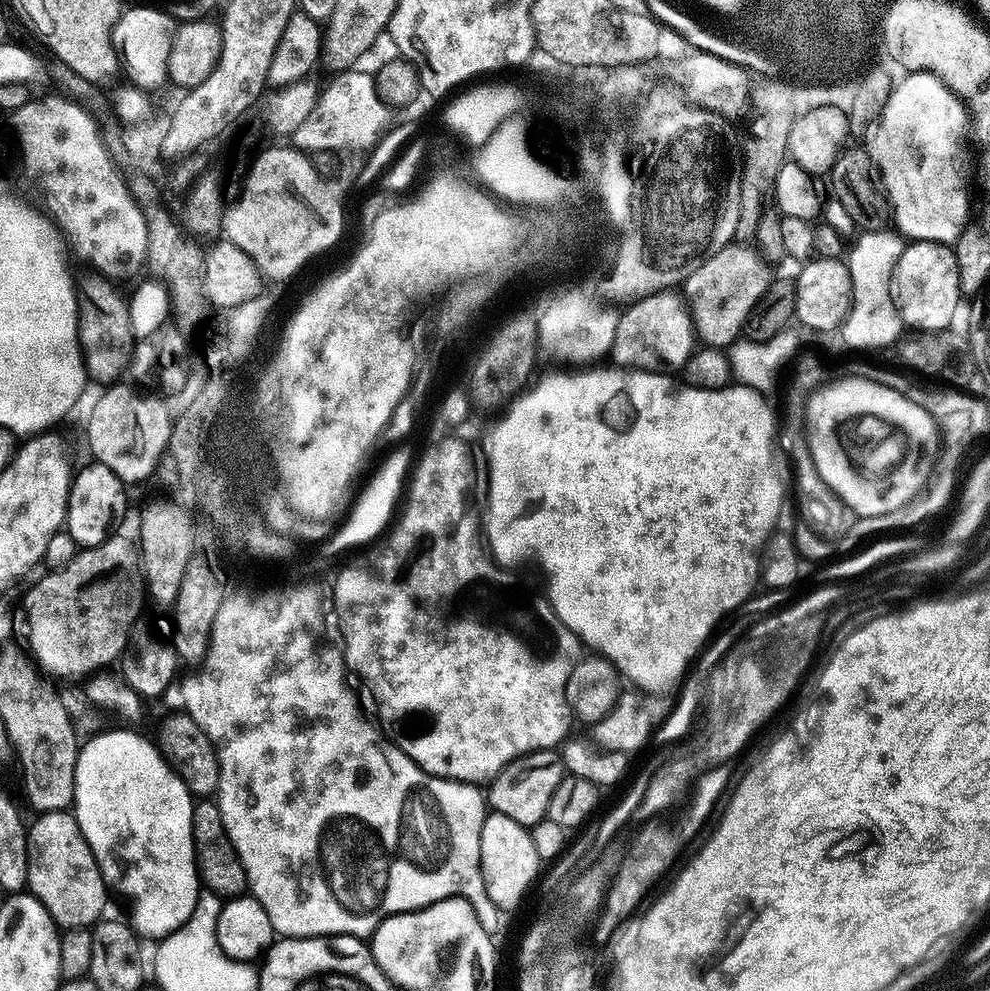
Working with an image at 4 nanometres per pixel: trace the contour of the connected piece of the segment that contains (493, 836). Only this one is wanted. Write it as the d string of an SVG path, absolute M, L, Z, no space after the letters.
M489 811L482 822L480 869L486 894L495 902L497 908L519 909L525 889L537 883L541 875L540 867L542 861L538 850L534 850L531 831L514 822L514 818L510 818L505 812Z

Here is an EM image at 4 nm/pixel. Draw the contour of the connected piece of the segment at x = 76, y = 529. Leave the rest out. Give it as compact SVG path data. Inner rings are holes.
M89 462L84 469L77 471L72 477L68 509L64 515L64 528L74 538L81 549L93 548L106 542L113 535L116 523L124 516L128 508L128 492L124 481L110 470L110 466Z

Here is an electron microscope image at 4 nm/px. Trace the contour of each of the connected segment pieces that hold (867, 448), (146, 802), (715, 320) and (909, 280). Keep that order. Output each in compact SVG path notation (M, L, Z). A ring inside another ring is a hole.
M845 376L845 380L825 383L807 397L808 449L826 486L830 486L846 506L853 508L857 517L890 514L921 495L932 480L942 452L942 432L936 417L918 406L918 402L910 402L910 398L898 394L898 390L890 390L890 386L870 382L861 376Z
M124 726L116 727L120 728L114 729L113 732L100 732L97 736L92 736L88 741L83 741L80 744L80 753L76 759L76 769L74 770L74 792L72 800L74 815L78 826L82 830L82 834L86 838L86 842L90 846L90 850L94 854L94 858L98 862L105 885L113 893L121 892L126 899L132 900L132 920L130 919L132 931L136 933L137 937L143 938L145 941L148 939L152 940L151 942L159 942L165 936L169 936L174 930L181 928L190 918L190 914L194 914L194 906L198 902L202 891L202 881L196 867L196 847L194 846L194 838L192 837L192 806L194 797L188 791L188 787L182 782L180 775L164 759L164 753L160 751L159 747L153 741L151 744L146 737L139 736L136 730L129 730Z
M733 242L712 253L690 274L686 281L690 297L690 311L698 336L705 345L723 349L736 343L744 331L748 316L767 293L774 281L772 268L759 247ZM692 295L692 300L691 296ZM725 344L725 345L724 345Z
M929 240L909 243L896 263L894 295L900 319L909 329L929 332L949 327L956 307L962 303L955 251L949 245Z

